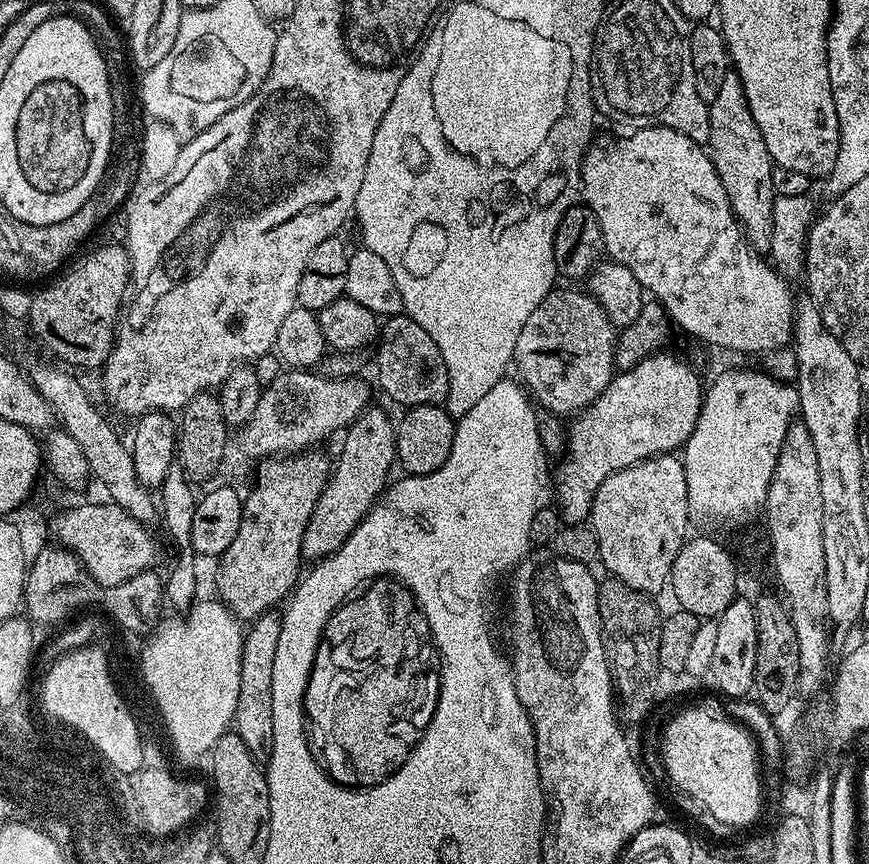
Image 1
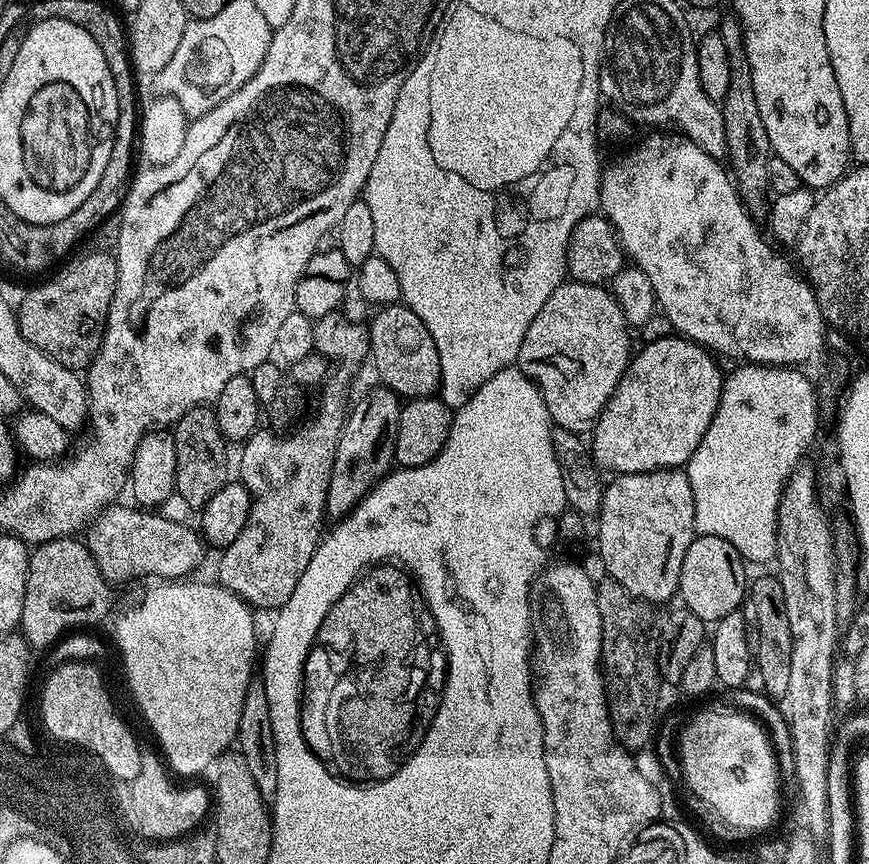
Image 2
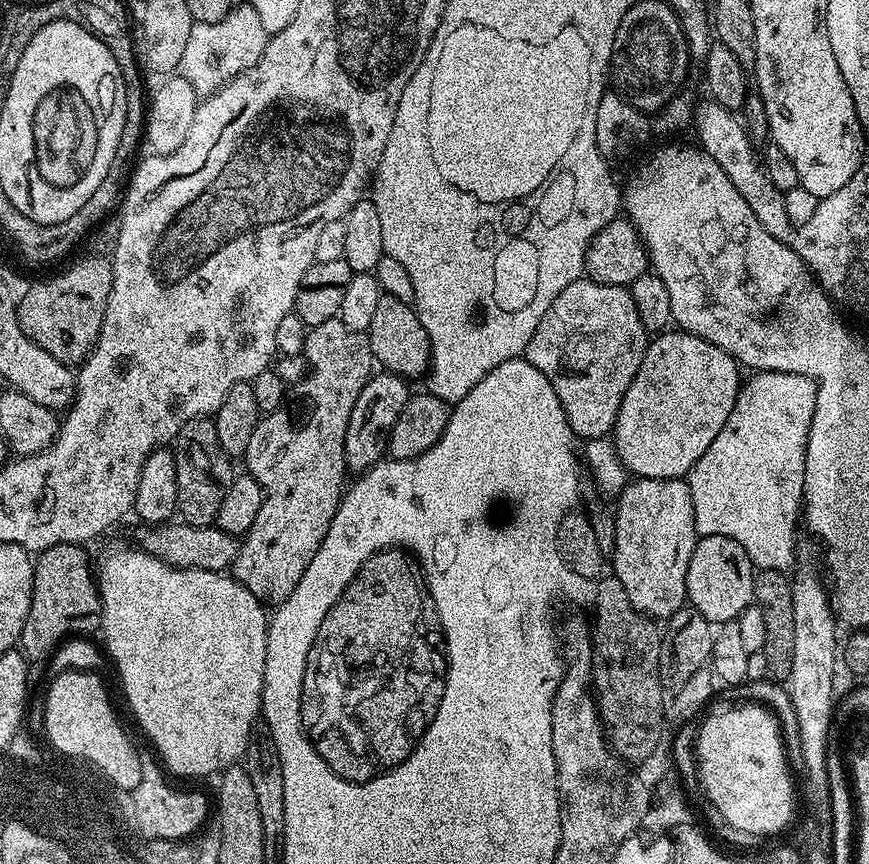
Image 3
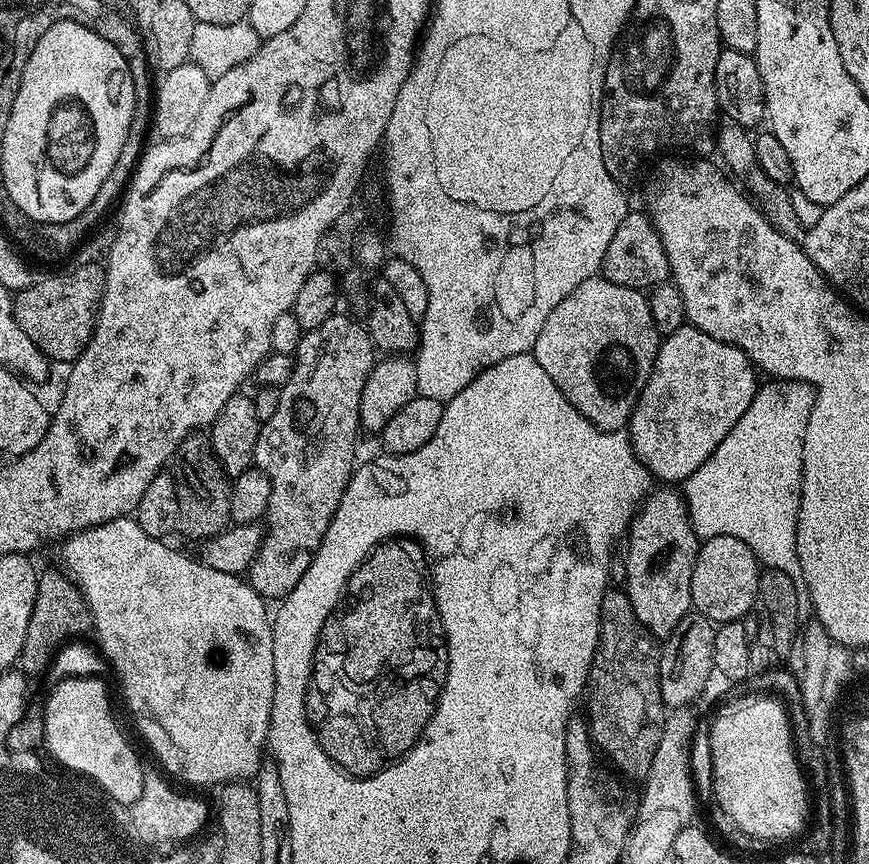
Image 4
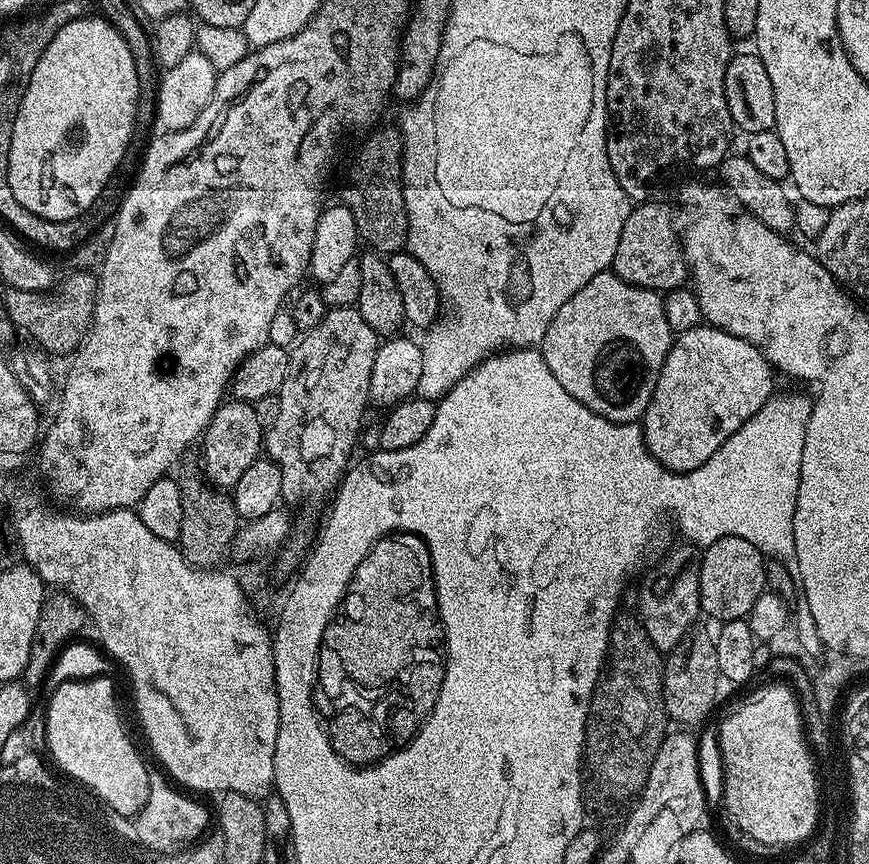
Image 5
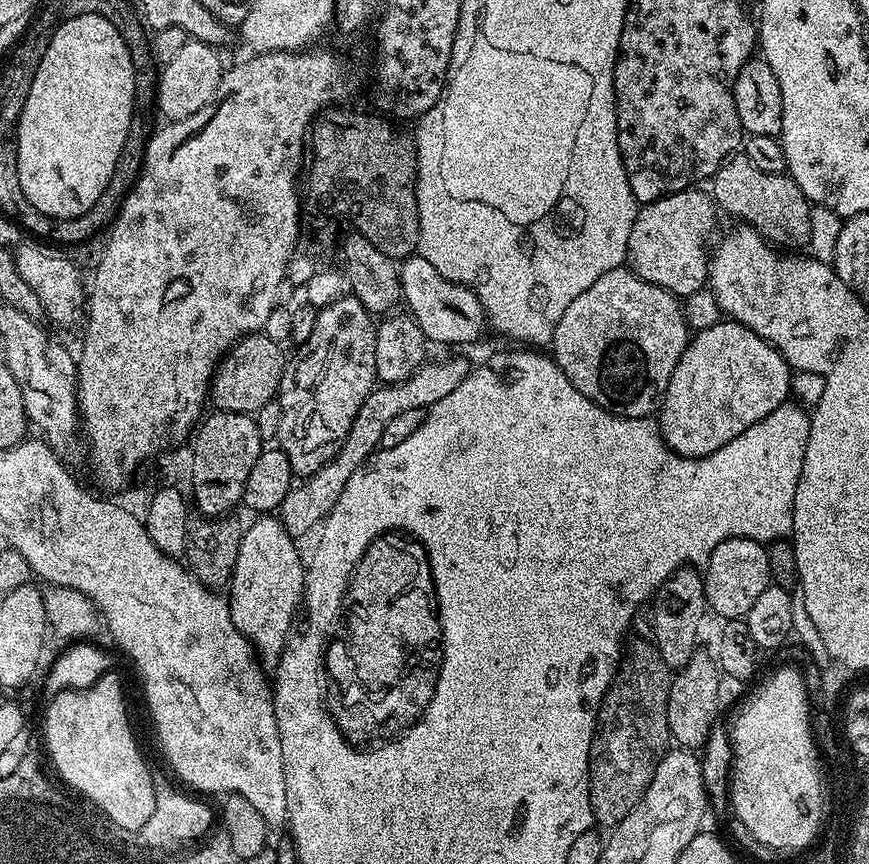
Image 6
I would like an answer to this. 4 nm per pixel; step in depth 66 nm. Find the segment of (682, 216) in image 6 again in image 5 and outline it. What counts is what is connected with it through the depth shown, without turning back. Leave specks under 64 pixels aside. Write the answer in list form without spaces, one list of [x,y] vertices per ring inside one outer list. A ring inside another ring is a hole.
[[[640,202],[632,209],[632,213],[626,218],[626,226],[622,226],[622,239],[618,241],[618,254],[614,254],[614,262],[611,271],[616,273],[628,284],[639,288],[649,288],[661,294],[673,292],[676,288],[685,287],[690,276],[688,263],[684,261],[684,249],[678,228],[672,225],[672,212],[664,204],[652,204],[653,202]]]

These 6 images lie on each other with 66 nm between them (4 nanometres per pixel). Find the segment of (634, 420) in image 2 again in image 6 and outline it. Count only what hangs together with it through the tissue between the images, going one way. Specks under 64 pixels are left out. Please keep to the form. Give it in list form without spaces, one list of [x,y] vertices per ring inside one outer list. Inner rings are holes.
[[[721,319],[720,323],[696,332],[689,339],[678,366],[674,366],[674,374],[670,374],[668,389],[658,409],[660,434],[679,456],[714,454],[714,450],[726,446],[726,442],[750,430],[754,422],[762,422],[766,414],[785,404],[791,393],[792,378],[792,369],[777,348],[737,320]]]

